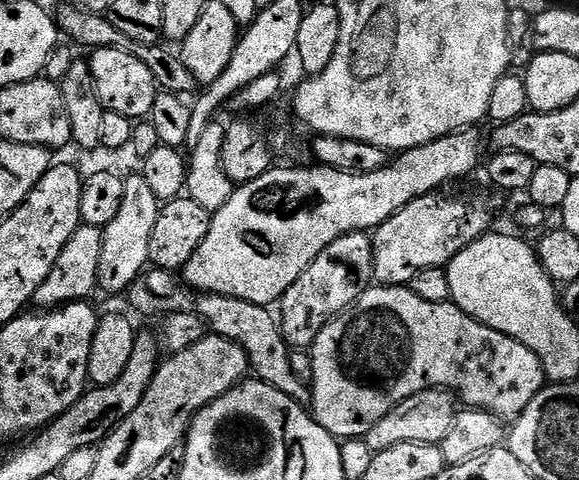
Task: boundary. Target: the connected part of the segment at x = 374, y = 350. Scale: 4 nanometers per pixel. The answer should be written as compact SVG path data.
M369 286L357 300L348 305L345 311L334 316L330 323L321 330L316 343L310 349L310 355L312 355L312 380L310 379L312 402L310 411L330 435L339 438L341 441L363 438L394 405L401 404L406 398L410 398L427 388L445 389L459 397L467 407L480 408L482 411L490 413L491 416L500 417L501 421L512 422L517 416L521 416L526 410L526 406L530 406L530 402L534 402L534 398L546 386L544 367L538 358L538 354L534 354L534 350L530 350L530 346L522 346L522 342L518 342L498 330L490 330L490 326L470 318L470 314L463 312L457 304L426 302L423 298L418 298L418 294L414 294L406 286Z

